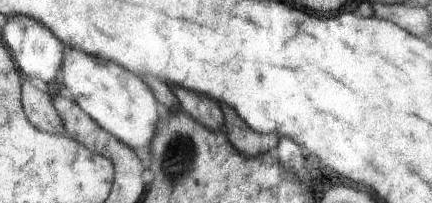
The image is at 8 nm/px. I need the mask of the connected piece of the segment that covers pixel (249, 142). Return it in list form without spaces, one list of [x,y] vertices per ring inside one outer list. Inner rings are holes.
[[[224,102],[220,103],[225,122],[223,130],[228,132],[228,138],[232,146],[244,154],[244,156],[258,156],[264,152],[270,152],[274,146],[278,146],[279,136],[273,134],[272,138],[254,132],[239,116]]]

